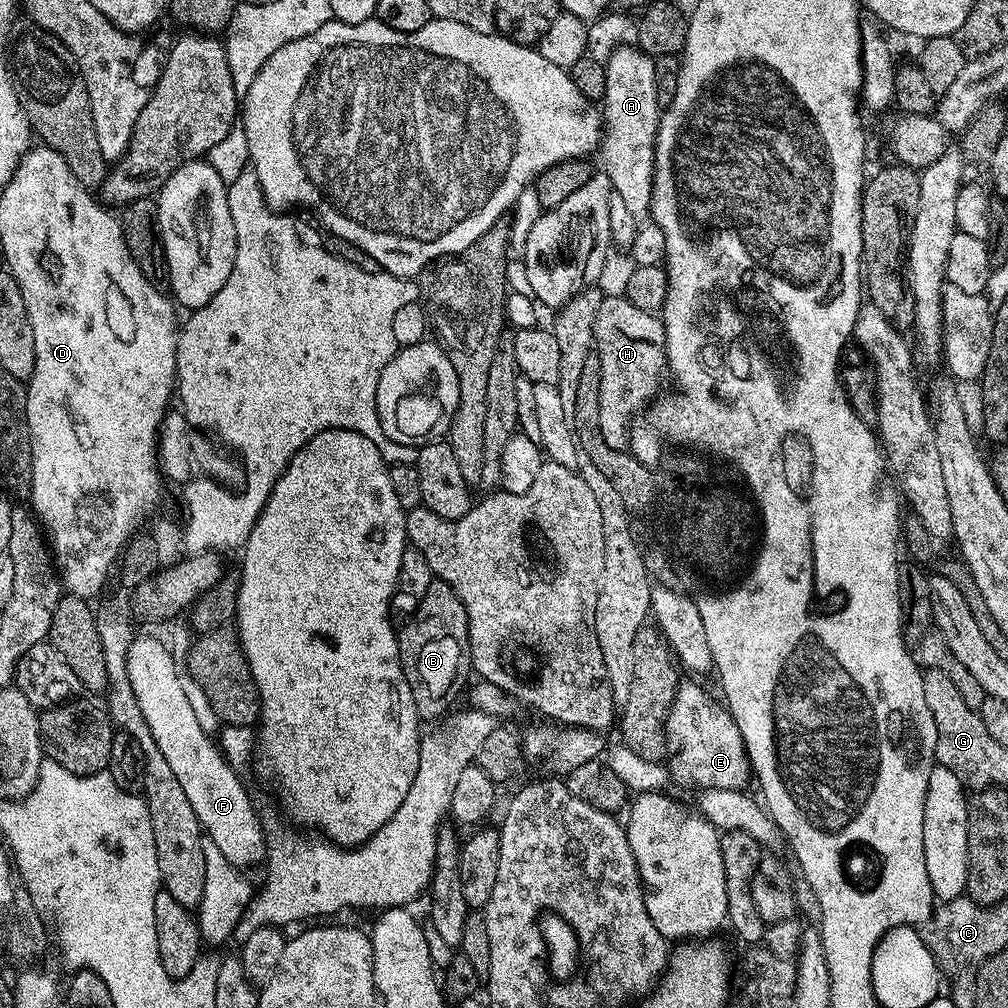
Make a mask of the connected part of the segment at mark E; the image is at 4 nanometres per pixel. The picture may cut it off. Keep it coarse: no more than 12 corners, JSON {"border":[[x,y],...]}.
{"border":[[681,683],[666,732],[673,785],[743,789],[748,750],[727,707]]}

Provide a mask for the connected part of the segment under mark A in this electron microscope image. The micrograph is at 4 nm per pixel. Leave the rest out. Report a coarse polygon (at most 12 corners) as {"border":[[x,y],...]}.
{"border":[[606,61],[602,171],[638,222],[652,211],[656,64]]}

